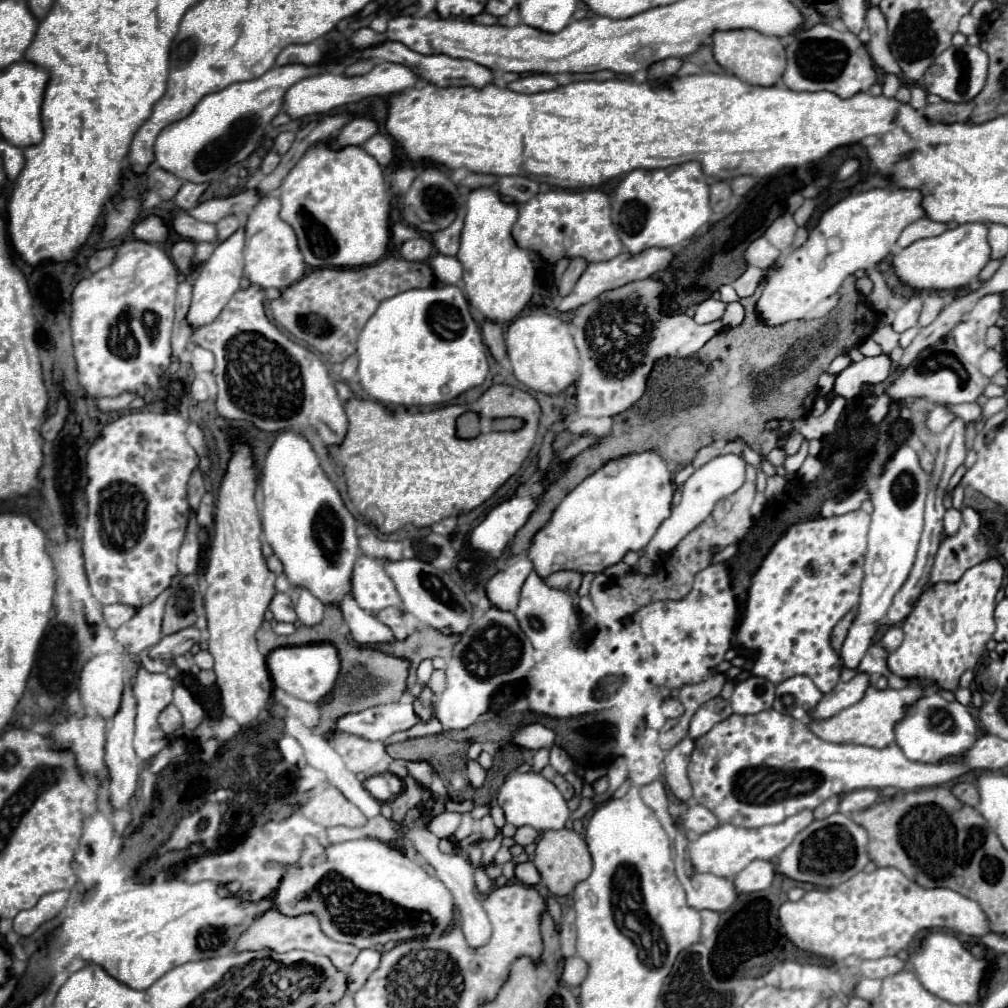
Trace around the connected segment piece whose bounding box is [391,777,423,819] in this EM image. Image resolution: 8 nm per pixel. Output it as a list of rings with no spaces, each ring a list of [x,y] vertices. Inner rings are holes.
[[[411,777],[403,779],[403,783],[405,783],[403,793],[397,799],[393,799],[393,803],[391,803],[391,807],[393,807],[393,819],[395,817],[405,817],[409,809],[417,807],[423,801],[423,791],[417,789],[417,785],[415,785],[415,781]]]

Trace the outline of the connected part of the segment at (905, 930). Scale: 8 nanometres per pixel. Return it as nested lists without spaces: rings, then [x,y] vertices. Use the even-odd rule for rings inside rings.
[[[885,867],[885,869],[875,869],[873,873],[857,873],[853,879],[841,883],[841,887],[831,887],[831,889],[813,889],[807,891],[799,901],[791,903],[785,901],[779,907],[779,921],[787,933],[787,937],[801,949],[809,951],[813,955],[825,957],[825,959],[845,959],[849,955],[857,955],[859,959],[881,959],[889,955],[897,955],[899,951],[907,949],[913,941],[913,937],[923,931],[923,929],[933,929],[933,927],[947,927],[953,931],[959,931],[963,935],[971,937],[981,937],[989,933],[989,921],[987,915],[981,911],[981,907],[965,899],[963,895],[957,895],[955,891],[949,889],[923,889],[901,871]]]

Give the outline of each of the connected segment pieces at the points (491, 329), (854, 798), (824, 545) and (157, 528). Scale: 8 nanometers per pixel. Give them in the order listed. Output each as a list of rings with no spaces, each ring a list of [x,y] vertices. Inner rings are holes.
[[[483,321],[481,325],[481,333],[483,333],[483,341],[489,347],[491,355],[499,361],[505,357],[505,341],[503,341],[503,325],[499,325],[497,321]]]
[[[875,789],[851,791],[851,793],[847,793],[847,795],[841,799],[841,803],[839,803],[839,813],[851,815],[851,813],[855,813],[855,811],[861,811],[861,809],[871,807],[877,799],[879,799],[879,791],[875,791]]]
[[[861,509],[841,517],[817,517],[791,525],[785,535],[771,547],[757,573],[751,577],[747,605],[743,619],[737,627],[735,639],[741,647],[757,651],[757,661],[751,669],[755,677],[771,683],[781,683],[793,675],[807,675],[821,693],[829,693],[839,681],[841,659],[831,647],[831,631],[837,621],[859,603],[863,583],[863,563],[867,553],[869,515]]]
[[[137,411],[109,423],[87,455],[87,501],[89,517],[83,535],[83,555],[93,595],[103,603],[143,607],[161,595],[177,571],[177,553],[191,515],[187,481],[197,467],[195,449],[185,439],[187,421],[173,413]]]

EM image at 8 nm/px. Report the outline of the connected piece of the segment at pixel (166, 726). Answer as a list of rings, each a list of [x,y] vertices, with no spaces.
[[[175,705],[165,707],[165,709],[161,711],[161,715],[159,715],[159,725],[161,725],[161,729],[165,731],[165,735],[171,735],[175,729],[181,727],[181,723],[183,723],[183,717],[181,717],[181,713],[177,711]]]

